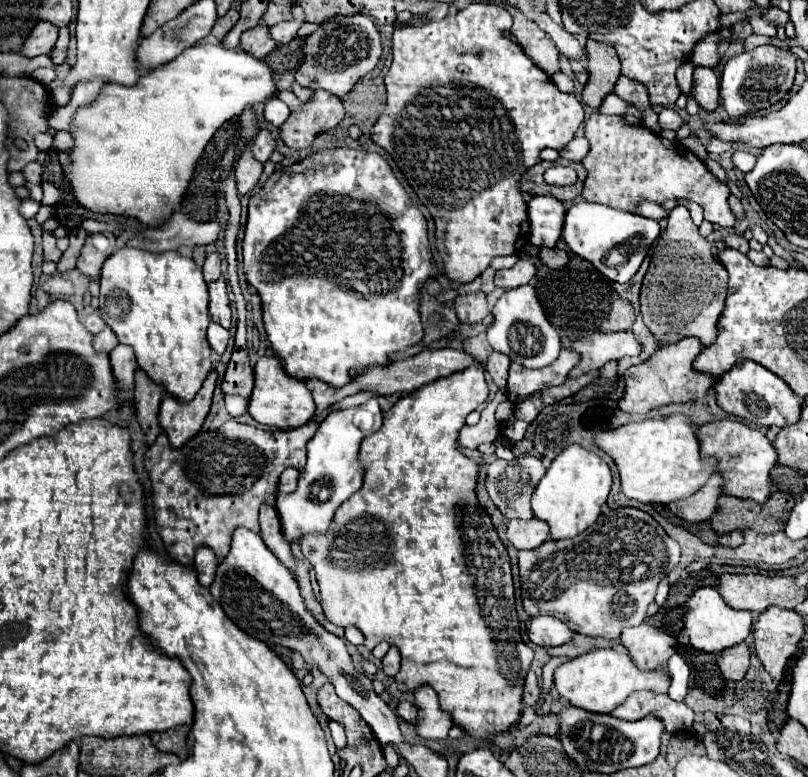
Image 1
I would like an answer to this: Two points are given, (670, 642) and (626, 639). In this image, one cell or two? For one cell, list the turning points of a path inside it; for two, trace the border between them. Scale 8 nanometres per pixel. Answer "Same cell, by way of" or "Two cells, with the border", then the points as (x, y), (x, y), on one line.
Same cell, by way of (648, 644)

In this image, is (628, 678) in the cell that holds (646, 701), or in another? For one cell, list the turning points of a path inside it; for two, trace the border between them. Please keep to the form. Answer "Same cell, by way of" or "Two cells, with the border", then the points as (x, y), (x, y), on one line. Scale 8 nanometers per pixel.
Two cells, with the border (611, 715), (614, 708), (617, 708), (624, 700), (627, 700), (632, 692), (651, 690), (655, 693), (668, 693)

